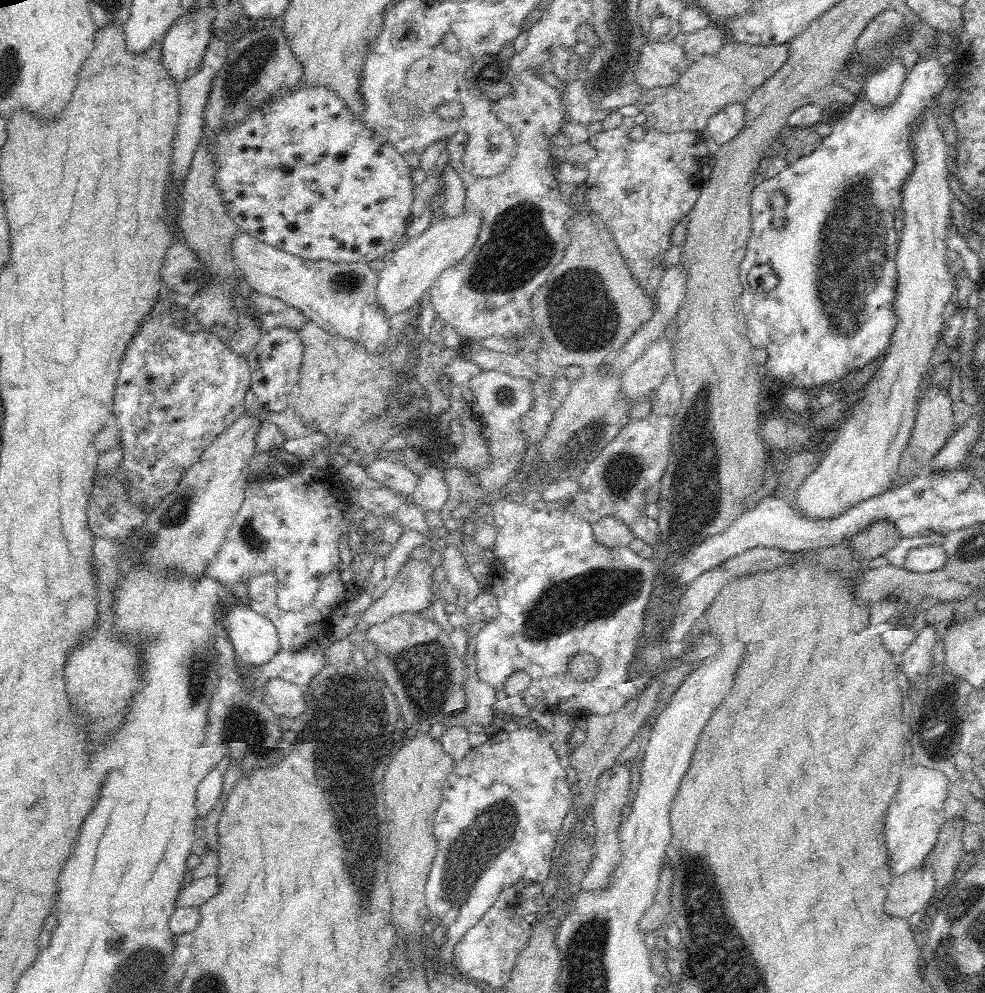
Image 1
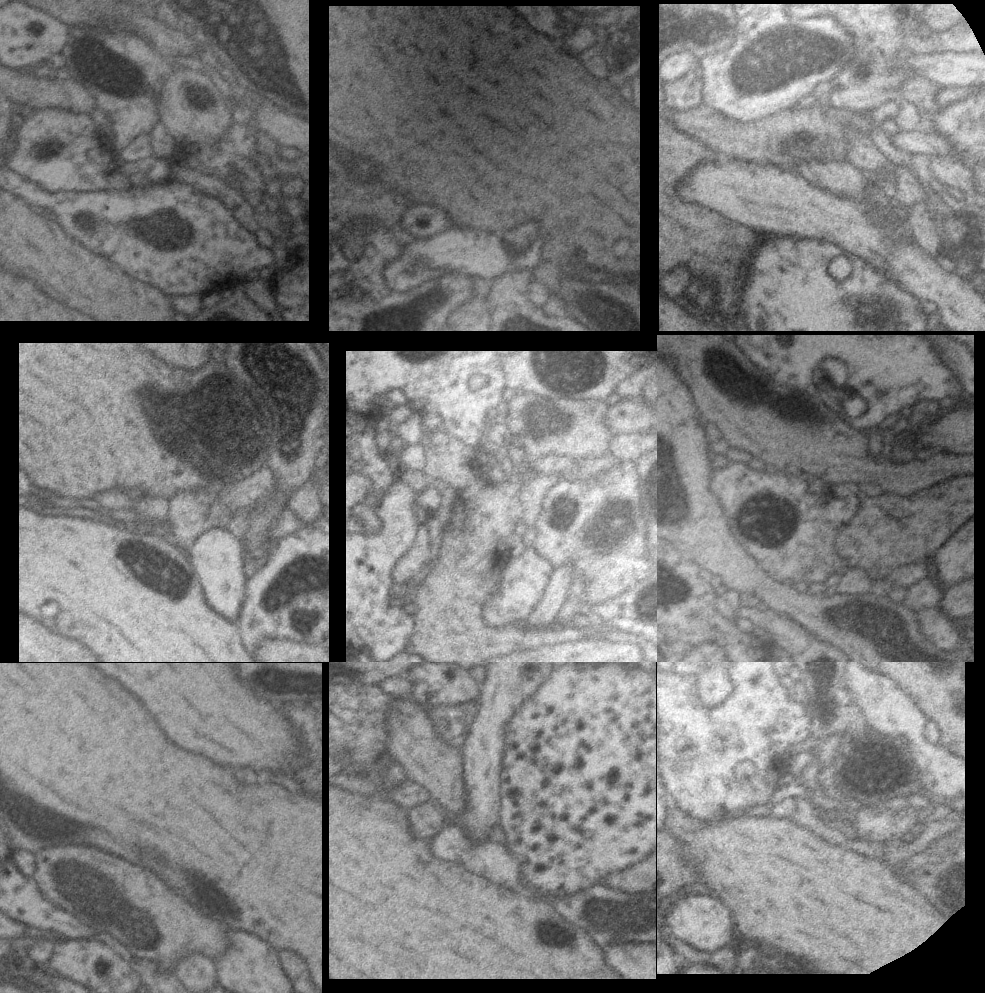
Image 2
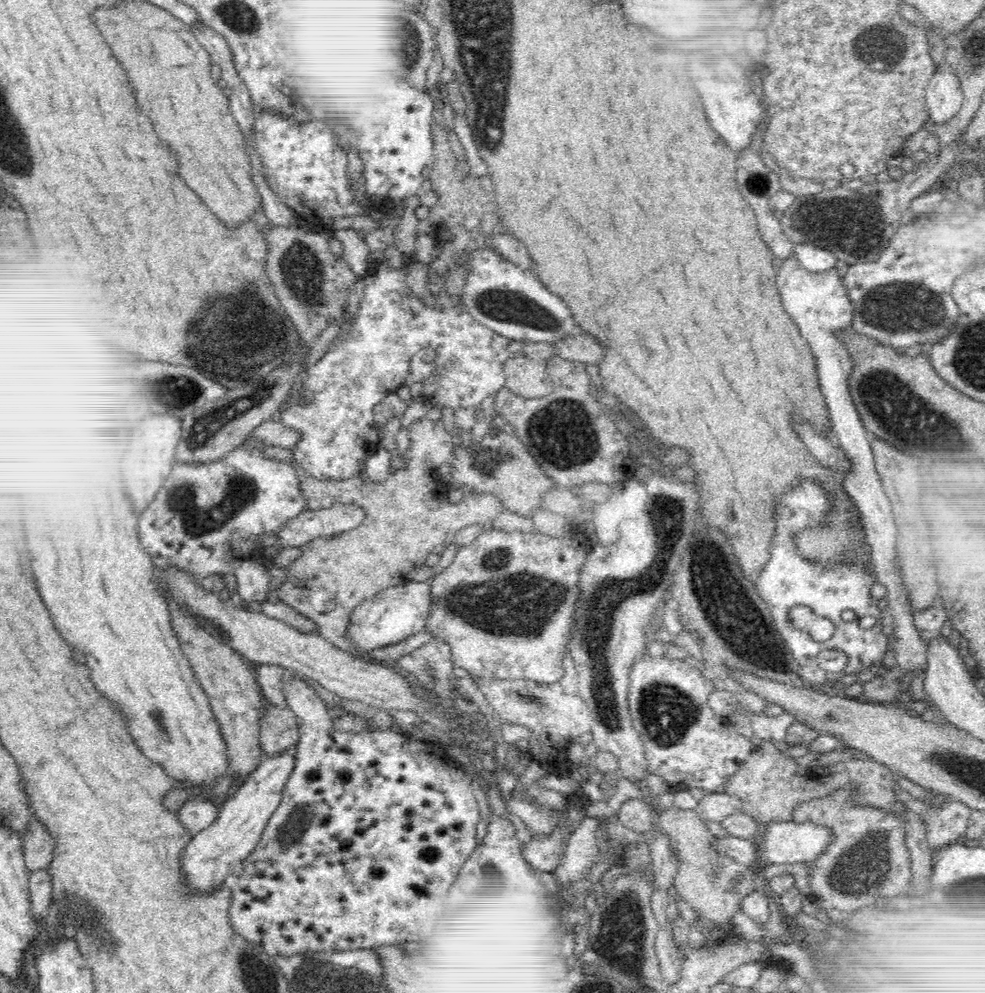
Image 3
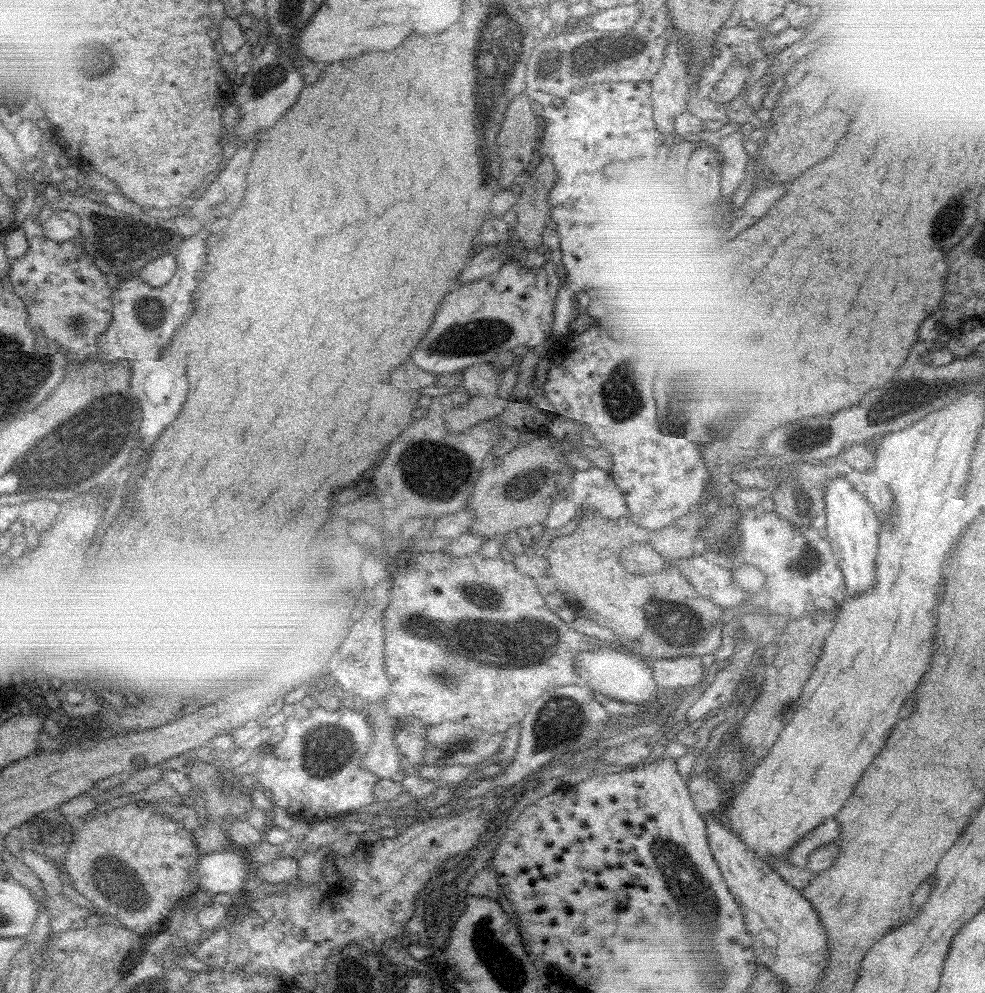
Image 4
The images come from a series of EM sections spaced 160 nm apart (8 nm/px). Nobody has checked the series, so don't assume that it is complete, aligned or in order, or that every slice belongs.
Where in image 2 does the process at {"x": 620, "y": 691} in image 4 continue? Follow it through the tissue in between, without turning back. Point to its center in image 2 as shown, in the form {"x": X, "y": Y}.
{"x": 524, "y": 579}

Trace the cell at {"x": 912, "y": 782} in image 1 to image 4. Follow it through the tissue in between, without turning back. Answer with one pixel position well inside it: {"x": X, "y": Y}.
{"x": 360, "y": 14}

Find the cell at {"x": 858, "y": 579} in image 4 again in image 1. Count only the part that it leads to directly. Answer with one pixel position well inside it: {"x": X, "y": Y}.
{"x": 254, "y": 639}

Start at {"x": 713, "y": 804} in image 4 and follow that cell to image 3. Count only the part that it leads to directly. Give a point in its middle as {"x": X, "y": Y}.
{"x": 278, "y": 732}

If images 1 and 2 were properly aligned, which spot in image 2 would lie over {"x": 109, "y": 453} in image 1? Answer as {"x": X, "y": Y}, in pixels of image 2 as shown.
{"x": 242, "y": 762}

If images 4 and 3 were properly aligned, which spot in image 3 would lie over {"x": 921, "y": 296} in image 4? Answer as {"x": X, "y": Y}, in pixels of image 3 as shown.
{"x": 48, "y": 246}

